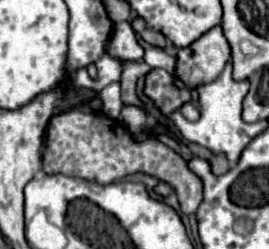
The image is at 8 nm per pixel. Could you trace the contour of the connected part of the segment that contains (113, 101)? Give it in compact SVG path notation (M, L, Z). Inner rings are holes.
M111 82L109 86L105 86L99 92L99 96L103 100L103 114L109 116L109 118L113 118L113 120L119 120L119 115L123 107L120 83Z

